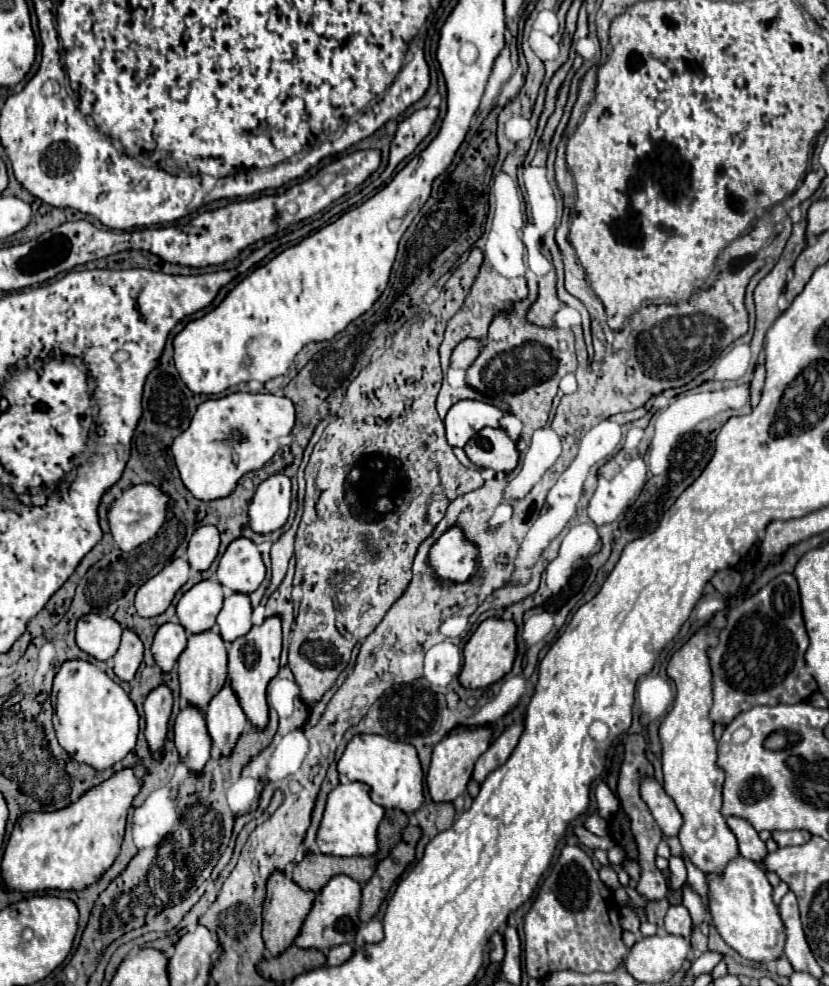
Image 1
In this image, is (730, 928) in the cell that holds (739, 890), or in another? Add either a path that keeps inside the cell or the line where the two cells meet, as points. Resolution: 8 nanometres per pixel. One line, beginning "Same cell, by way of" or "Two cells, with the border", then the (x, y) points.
Same cell, by way of (743, 912)

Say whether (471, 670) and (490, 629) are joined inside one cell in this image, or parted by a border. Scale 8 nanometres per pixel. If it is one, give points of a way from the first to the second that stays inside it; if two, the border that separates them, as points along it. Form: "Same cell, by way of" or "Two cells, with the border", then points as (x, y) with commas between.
Same cell, by way of (483, 650)

